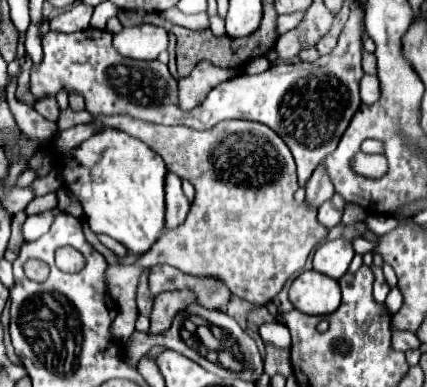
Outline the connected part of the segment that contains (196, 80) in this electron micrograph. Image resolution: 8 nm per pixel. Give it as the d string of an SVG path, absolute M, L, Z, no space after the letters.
M207 60L199 62L189 76L179 78L179 106L183 110L195 108L217 84L229 80L237 72L239 68L215 68Z

